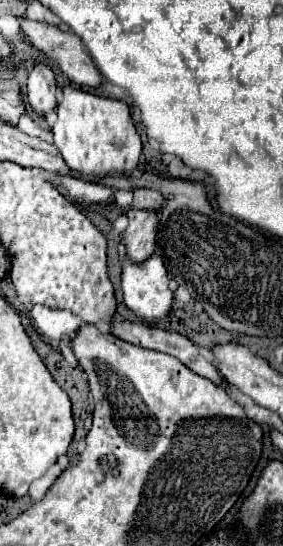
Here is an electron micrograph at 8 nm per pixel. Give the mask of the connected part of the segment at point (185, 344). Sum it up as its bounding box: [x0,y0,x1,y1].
[111,318,223,384]

